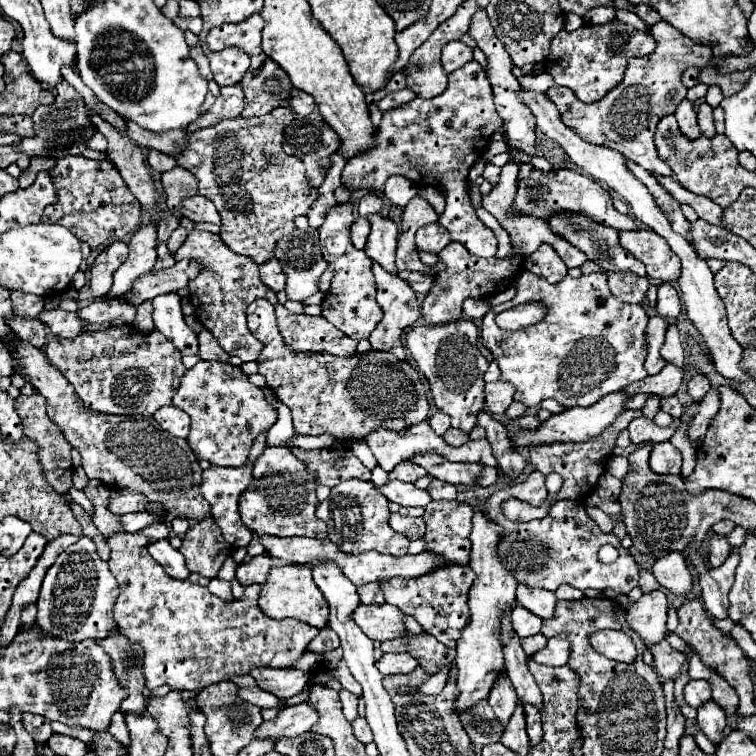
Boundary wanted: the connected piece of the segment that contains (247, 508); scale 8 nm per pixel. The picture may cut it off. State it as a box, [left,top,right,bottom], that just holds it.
[238,448,326,538]

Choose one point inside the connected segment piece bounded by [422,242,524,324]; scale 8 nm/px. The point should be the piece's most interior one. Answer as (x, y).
(466, 276)

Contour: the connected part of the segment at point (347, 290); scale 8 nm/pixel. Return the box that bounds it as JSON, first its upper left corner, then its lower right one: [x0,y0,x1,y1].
[320,204,382,340]

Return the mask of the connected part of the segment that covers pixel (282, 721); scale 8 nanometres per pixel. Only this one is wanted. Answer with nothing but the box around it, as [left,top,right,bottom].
[256,702,320,740]

